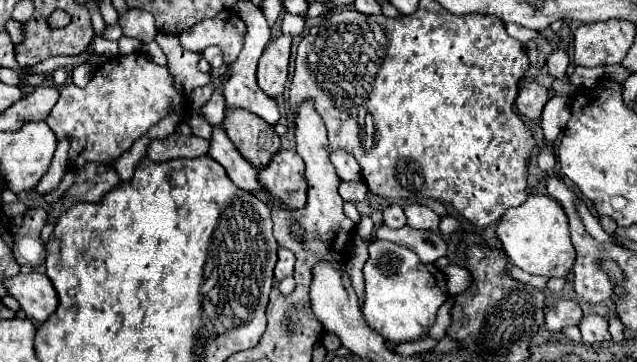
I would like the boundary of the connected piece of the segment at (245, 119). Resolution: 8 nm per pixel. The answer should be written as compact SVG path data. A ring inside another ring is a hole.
M228 109L224 131L240 155L256 169L264 169L270 163L272 155L280 149L280 139L274 133L274 127L260 121L254 113Z

